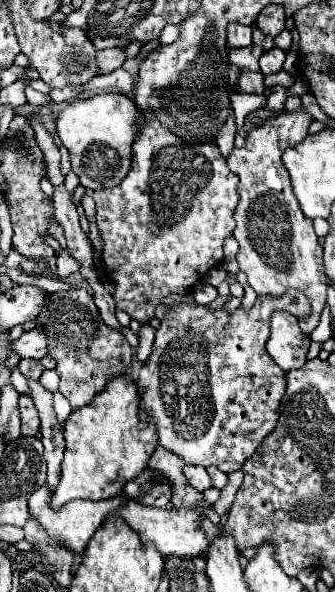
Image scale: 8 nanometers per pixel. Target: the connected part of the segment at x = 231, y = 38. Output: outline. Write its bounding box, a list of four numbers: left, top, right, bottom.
[227,23,253,47]

